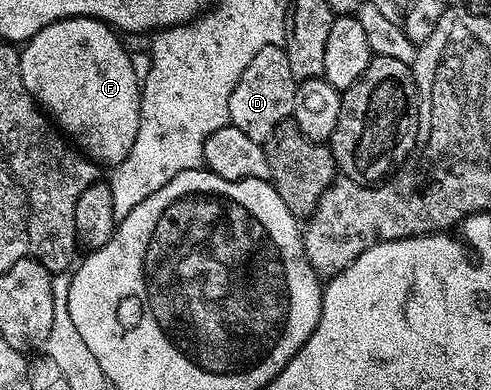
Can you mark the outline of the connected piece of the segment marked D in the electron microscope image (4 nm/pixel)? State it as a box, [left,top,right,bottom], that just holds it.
[228,47,299,143]

